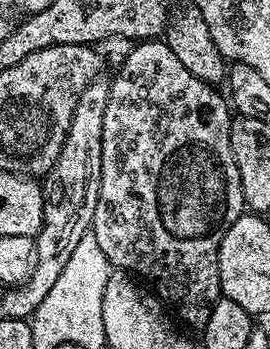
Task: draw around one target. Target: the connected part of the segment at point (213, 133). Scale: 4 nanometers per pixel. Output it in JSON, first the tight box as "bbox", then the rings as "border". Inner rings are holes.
{"bbox":[92,40,244,328],"border":[[[142,40],[131,50],[130,54],[120,62],[118,75],[110,82],[108,104],[104,108],[104,136],[102,137],[102,175],[100,176],[100,196],[94,213],[92,233],[96,242],[111,267],[125,270],[139,279],[147,278],[154,285],[154,290],[187,322],[190,326],[201,328],[208,324],[208,316],[212,316],[212,308],[222,297],[220,288],[220,268],[218,253],[220,240],[224,240],[224,232],[232,228],[232,224],[244,213],[240,172],[232,156],[232,140],[230,139],[230,123],[232,110],[227,99],[217,94],[215,87],[209,82],[202,82],[180,60],[176,60],[176,52],[162,40]]]}

